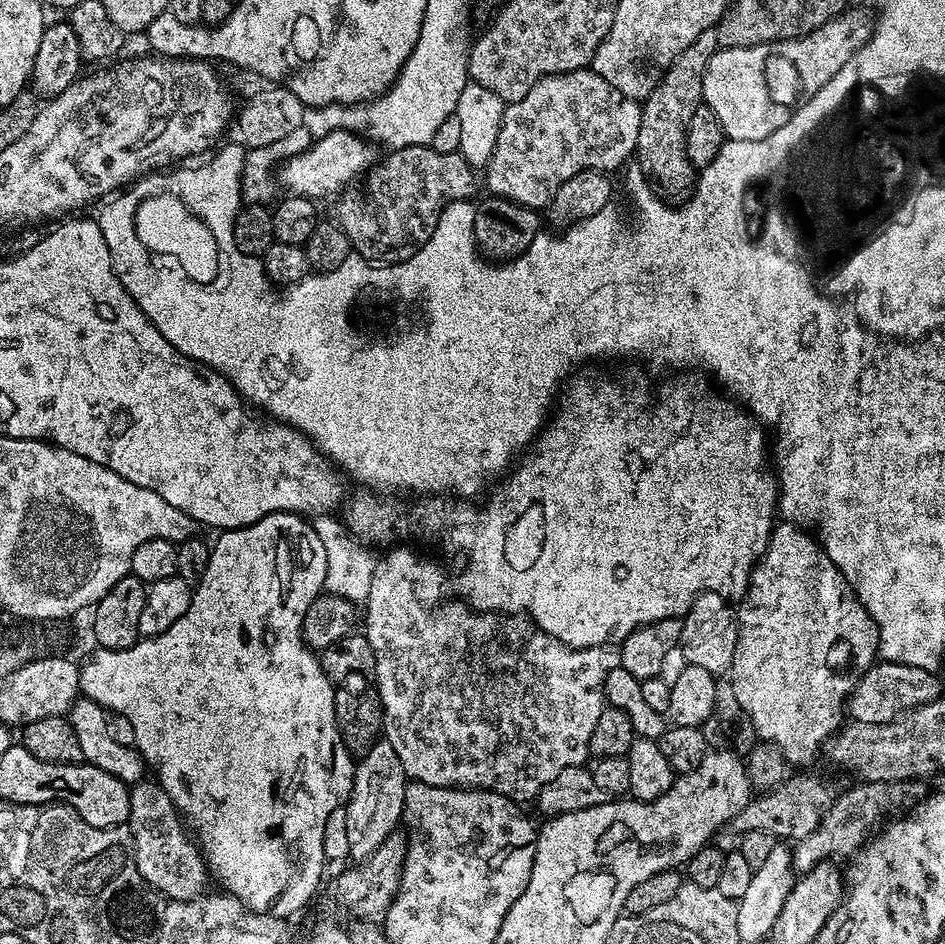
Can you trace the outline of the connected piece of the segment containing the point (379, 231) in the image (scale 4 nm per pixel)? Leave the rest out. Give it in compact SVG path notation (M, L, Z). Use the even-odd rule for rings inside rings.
M419 144L397 148L387 155L367 173L364 192L348 190L335 201L338 223L353 249L381 266L411 258L434 234L442 210L450 202L475 197L477 176L459 152L438 154L438 150Z

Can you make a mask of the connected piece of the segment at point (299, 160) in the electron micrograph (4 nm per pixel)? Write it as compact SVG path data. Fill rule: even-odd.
M335 132L313 142L307 150L285 160L280 172L281 183L294 196L321 198L343 193L351 180L359 181L377 163L377 149L355 132Z

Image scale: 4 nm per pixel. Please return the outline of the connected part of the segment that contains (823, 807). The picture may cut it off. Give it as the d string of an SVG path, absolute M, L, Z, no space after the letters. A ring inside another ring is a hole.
M796 776L785 779L774 790L757 795L732 819L731 831L743 834L750 830L762 830L784 842L795 842L814 834L822 818L832 805L834 792L831 792L816 776Z

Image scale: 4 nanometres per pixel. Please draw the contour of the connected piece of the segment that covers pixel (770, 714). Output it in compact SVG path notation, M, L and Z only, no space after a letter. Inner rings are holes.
M791 522L777 523L772 529L772 536L768 539L768 548L760 557L756 567L752 569L748 590L738 604L736 649L734 650L734 662L730 673L734 698L738 698L738 706L742 706L742 710L746 710L757 737L765 744L776 745L776 749L792 766L808 764L819 752L821 755L822 749L845 723L848 695L852 693L854 686L862 678L862 674L866 674L866 670L872 667L877 659L879 646L876 623L870 618L870 614L864 609L862 602L858 602L858 598L852 587L846 582L846 578L842 578L838 566L834 566L834 562L830 562L830 558L820 547L819 539L811 531Z

